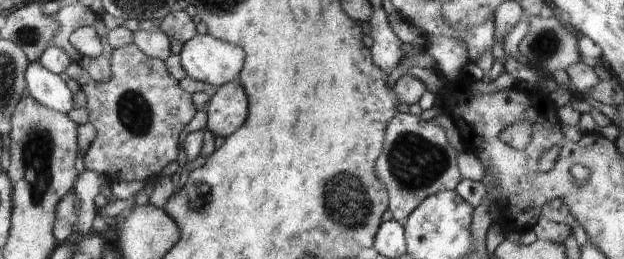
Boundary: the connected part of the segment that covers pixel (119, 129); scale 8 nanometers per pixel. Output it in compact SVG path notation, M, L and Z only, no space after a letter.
M134 43L125 45L122 48L113 48L113 54L111 57L111 66L110 66L111 74L108 79L96 81L90 77L90 74L77 63L71 62L71 64L66 68L66 75L68 75L69 79L74 79L80 84L81 91L83 91L86 95L86 108L89 109L89 122L96 128L96 137L95 140L92 141L92 145L88 148L88 151L85 153L83 157L84 168L88 168L89 170L94 170L98 174L102 174L105 176L109 176L112 181L121 182L123 180L126 181L134 181L134 180L146 180L152 178L159 173L162 172L162 169L166 167L169 163L173 161L177 161L178 157L178 137L180 137L180 133L182 133L182 129L192 121L194 114L197 111L197 107L194 105L193 97L191 93L184 91L179 84L178 80L175 80L166 69L165 61L162 61L158 58L151 58L147 56L145 53L142 53L138 46Z

